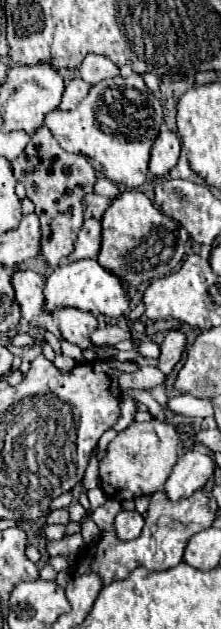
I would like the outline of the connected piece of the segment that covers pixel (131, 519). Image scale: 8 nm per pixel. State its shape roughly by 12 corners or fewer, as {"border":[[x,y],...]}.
{"border":[[121,510],[115,530],[121,540],[137,538],[143,516],[137,510]]}

